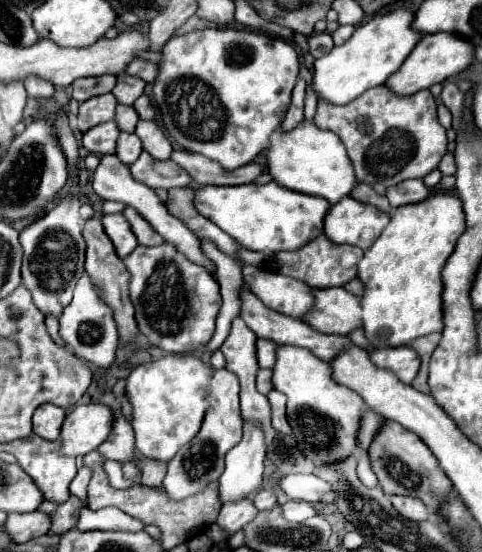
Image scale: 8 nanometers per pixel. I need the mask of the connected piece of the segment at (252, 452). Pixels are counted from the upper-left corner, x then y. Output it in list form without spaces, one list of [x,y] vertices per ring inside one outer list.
[[[244,422],[244,436],[238,446],[226,454],[226,470],[220,476],[220,500],[232,502],[250,496],[262,484],[266,444],[258,422]]]

